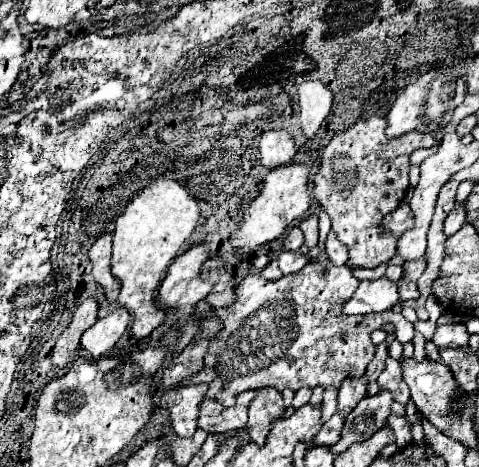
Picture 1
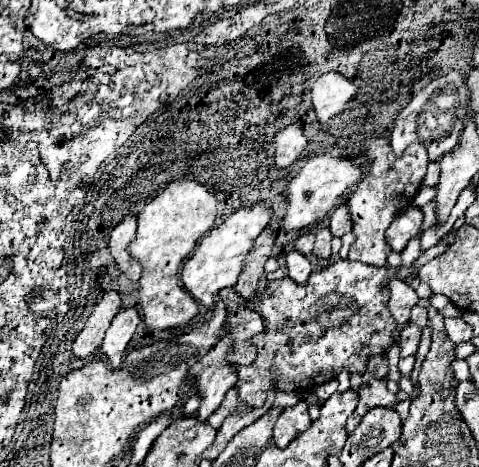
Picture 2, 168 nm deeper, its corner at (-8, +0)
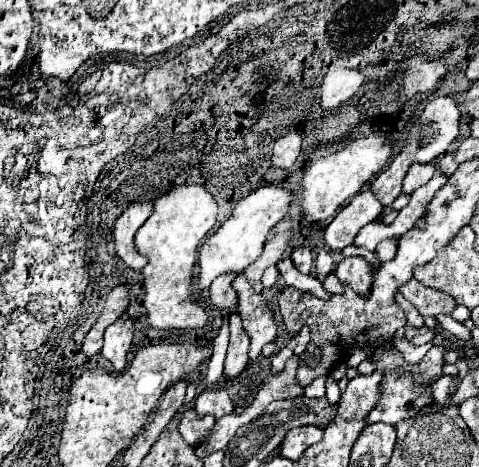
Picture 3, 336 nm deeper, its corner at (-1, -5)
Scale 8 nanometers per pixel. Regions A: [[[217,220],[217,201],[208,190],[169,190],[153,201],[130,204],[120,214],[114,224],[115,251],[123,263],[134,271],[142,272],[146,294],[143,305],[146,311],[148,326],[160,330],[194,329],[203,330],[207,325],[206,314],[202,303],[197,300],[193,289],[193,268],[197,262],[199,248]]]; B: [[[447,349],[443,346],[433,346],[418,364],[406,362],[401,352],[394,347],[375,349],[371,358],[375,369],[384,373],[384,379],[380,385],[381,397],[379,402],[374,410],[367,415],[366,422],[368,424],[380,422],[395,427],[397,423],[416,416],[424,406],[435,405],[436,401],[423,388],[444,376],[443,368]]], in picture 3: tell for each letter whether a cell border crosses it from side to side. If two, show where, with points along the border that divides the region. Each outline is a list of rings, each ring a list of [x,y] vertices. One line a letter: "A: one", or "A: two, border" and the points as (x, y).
A: two, border (153, 201), (152, 213), (136, 230), (133, 239), (133, 245), (147, 259), (141, 271)
B: one

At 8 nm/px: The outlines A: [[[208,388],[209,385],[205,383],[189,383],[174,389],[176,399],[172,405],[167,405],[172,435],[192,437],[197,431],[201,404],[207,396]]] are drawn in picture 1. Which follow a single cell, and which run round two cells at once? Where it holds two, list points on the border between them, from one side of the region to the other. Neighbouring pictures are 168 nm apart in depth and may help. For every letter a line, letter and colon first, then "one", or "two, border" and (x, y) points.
A: one

